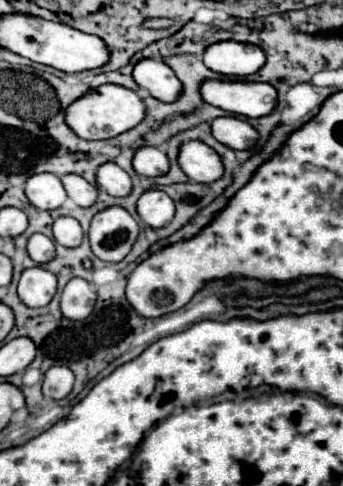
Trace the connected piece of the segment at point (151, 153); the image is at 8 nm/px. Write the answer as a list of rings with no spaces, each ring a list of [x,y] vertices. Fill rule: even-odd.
[[[143,146],[133,156],[133,168],[139,176],[161,176],[169,170],[169,160],[161,148]]]

